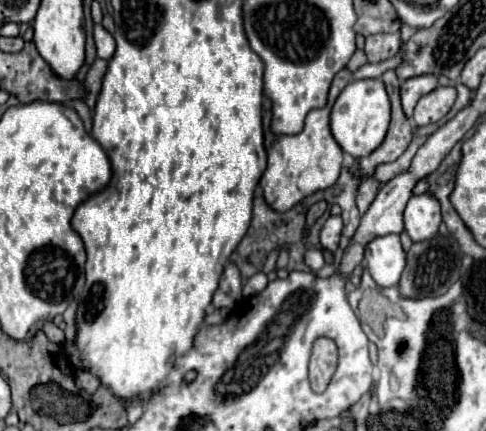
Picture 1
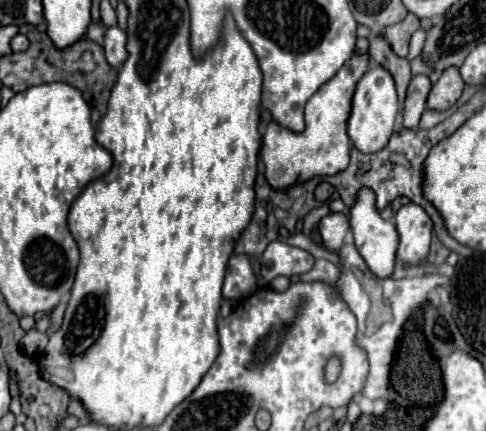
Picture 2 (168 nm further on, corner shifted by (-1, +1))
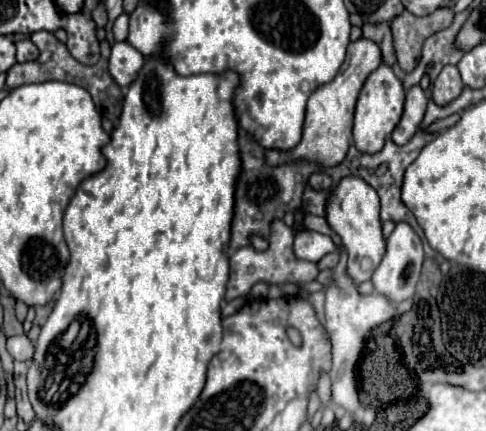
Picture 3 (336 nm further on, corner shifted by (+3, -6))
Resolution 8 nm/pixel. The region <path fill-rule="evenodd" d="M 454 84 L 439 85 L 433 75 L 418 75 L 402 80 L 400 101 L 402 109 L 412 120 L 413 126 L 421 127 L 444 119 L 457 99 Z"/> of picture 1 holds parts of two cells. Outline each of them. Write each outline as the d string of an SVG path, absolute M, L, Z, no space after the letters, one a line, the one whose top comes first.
M418 75L417 77L402 80L400 101L402 102L402 109L408 119L412 120L413 112L419 98L427 95L427 93L431 93L431 91L438 86L438 79L433 75Z
M454 84L439 85L431 93L419 98L413 112L413 126L421 127L444 119L457 99L458 91Z

